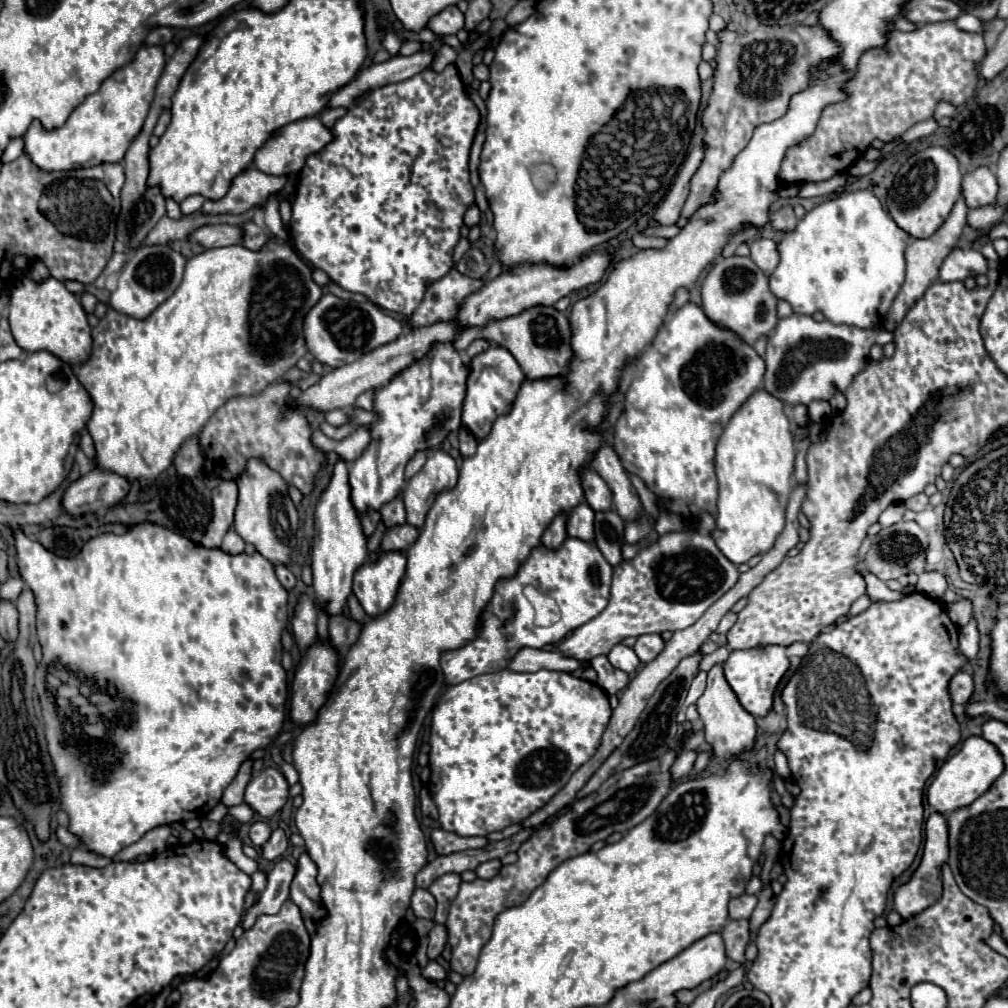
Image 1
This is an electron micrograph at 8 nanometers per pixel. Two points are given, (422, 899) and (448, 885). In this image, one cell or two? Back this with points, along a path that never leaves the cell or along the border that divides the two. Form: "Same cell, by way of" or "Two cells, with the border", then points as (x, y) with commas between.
Two cells, with the border (428, 889), (435, 896), (437, 902), (435, 916), (432, 920)

